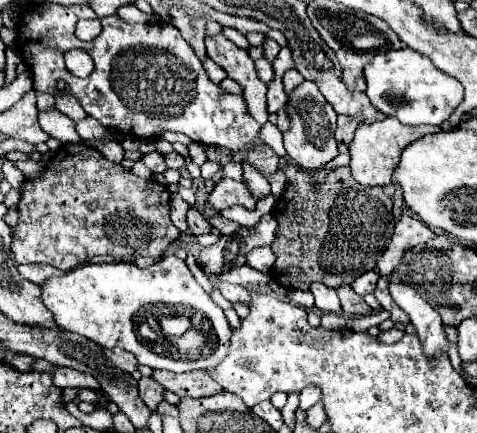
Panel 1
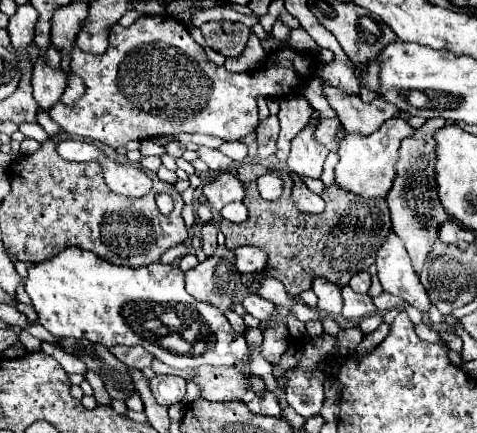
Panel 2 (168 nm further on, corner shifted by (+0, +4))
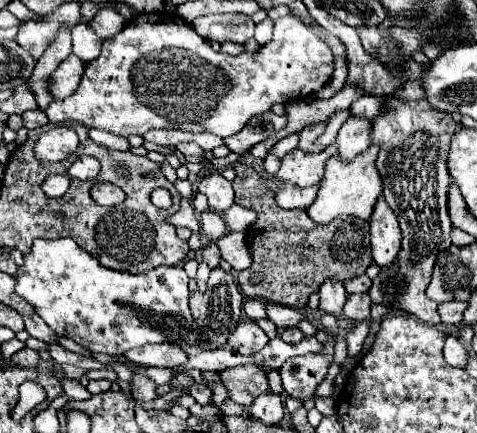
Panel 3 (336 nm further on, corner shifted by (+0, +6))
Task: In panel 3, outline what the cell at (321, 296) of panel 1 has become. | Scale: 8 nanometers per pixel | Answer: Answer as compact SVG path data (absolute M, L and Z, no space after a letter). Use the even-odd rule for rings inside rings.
M328 279L320 287L320 309L324 313L340 317L342 307L346 303L346 297L348 297L348 293L346 293L344 285L340 281L336 281L336 279Z

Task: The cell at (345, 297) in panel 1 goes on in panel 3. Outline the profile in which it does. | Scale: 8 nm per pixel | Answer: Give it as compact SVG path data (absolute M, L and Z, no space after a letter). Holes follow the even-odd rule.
M360 293L360 295L348 295L346 305L344 305L344 317L352 319L352 321L366 321L370 317L370 297L368 293Z

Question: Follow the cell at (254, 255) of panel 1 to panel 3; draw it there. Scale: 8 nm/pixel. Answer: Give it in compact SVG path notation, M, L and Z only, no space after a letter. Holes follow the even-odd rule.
M226 233L224 237L220 237L216 241L220 255L224 261L228 261L232 265L234 271L244 271L250 267L252 257L246 245L246 235L244 233Z

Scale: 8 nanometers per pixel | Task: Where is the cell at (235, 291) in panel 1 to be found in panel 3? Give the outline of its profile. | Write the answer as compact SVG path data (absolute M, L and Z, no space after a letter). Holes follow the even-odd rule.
M268 303L266 305L266 313L268 313L268 319L276 325L276 327L296 327L304 317L300 311L292 309L292 307L282 307L282 305L276 305L276 303Z

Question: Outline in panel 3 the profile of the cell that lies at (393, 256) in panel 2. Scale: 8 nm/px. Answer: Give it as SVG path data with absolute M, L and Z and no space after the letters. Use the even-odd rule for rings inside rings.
M378 197L378 205L374 205L374 213L370 217L370 247L374 263L378 267L390 265L400 251L400 241L402 233L398 227L398 219L386 205L384 197Z

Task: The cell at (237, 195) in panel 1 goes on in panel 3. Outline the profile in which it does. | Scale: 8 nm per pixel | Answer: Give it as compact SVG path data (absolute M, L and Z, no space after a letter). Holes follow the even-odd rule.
M210 173L200 179L198 191L208 197L208 205L216 213L224 213L234 203L232 183L226 181L220 173Z

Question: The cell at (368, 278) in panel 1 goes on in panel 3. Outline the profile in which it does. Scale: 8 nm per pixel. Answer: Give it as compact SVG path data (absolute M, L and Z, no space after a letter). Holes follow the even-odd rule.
M360 275L360 277L352 277L344 281L344 287L348 293L366 293L370 289L372 281L368 275Z

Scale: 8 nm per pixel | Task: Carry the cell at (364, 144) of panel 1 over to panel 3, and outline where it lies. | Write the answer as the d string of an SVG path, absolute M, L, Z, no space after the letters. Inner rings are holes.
M370 145L370 149L362 155L358 155L352 163L344 163L340 155L334 155L324 165L324 177L320 181L320 189L316 193L316 199L312 205L306 207L306 213L310 219L318 225L328 225L330 221L338 217L358 217L362 221L368 221L374 209L376 199L382 195L382 179L374 165L378 155L378 145Z

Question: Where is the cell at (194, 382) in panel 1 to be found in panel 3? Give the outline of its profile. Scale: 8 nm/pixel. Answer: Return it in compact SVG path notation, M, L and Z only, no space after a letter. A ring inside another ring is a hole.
M242 365L234 369L226 369L220 373L224 387L228 389L234 403L250 407L254 399L262 393L268 393L266 371L258 365Z

